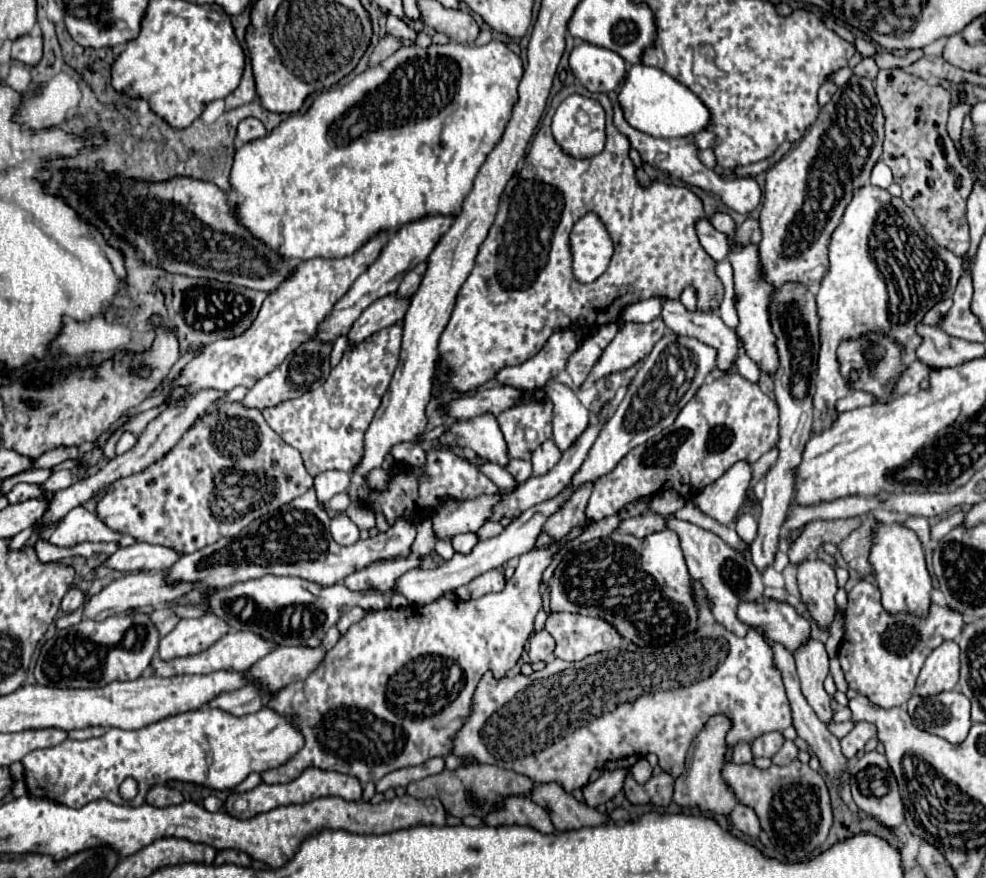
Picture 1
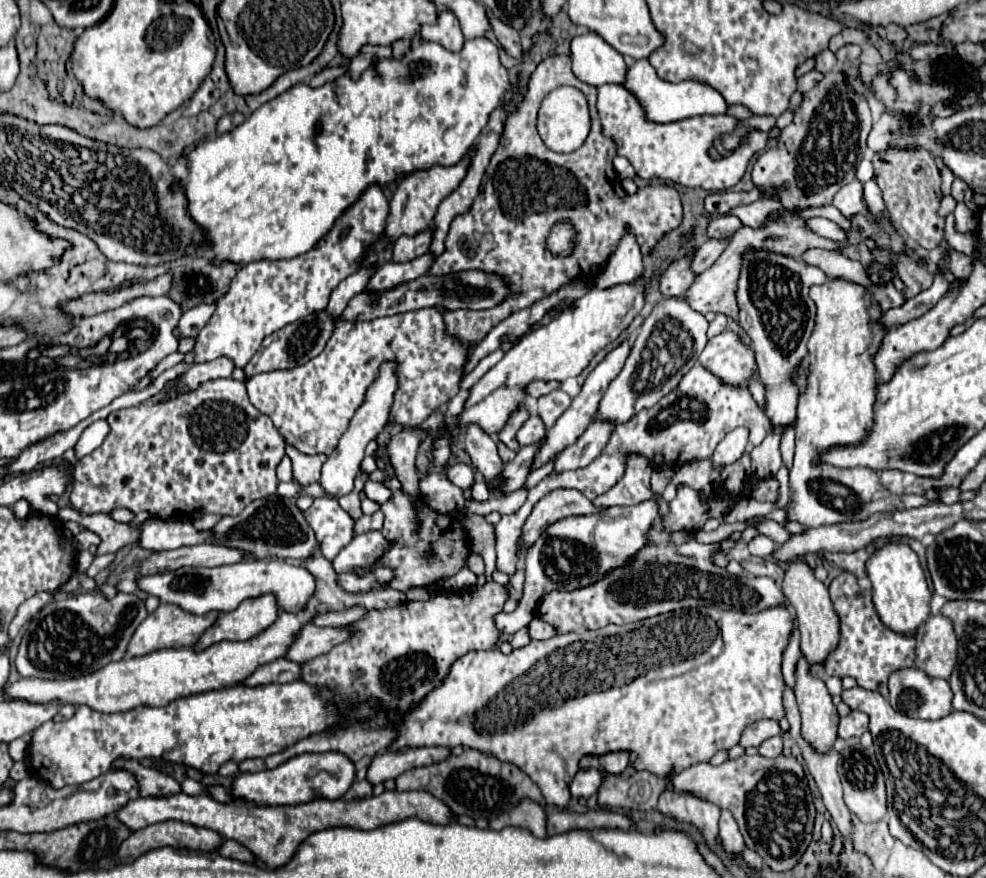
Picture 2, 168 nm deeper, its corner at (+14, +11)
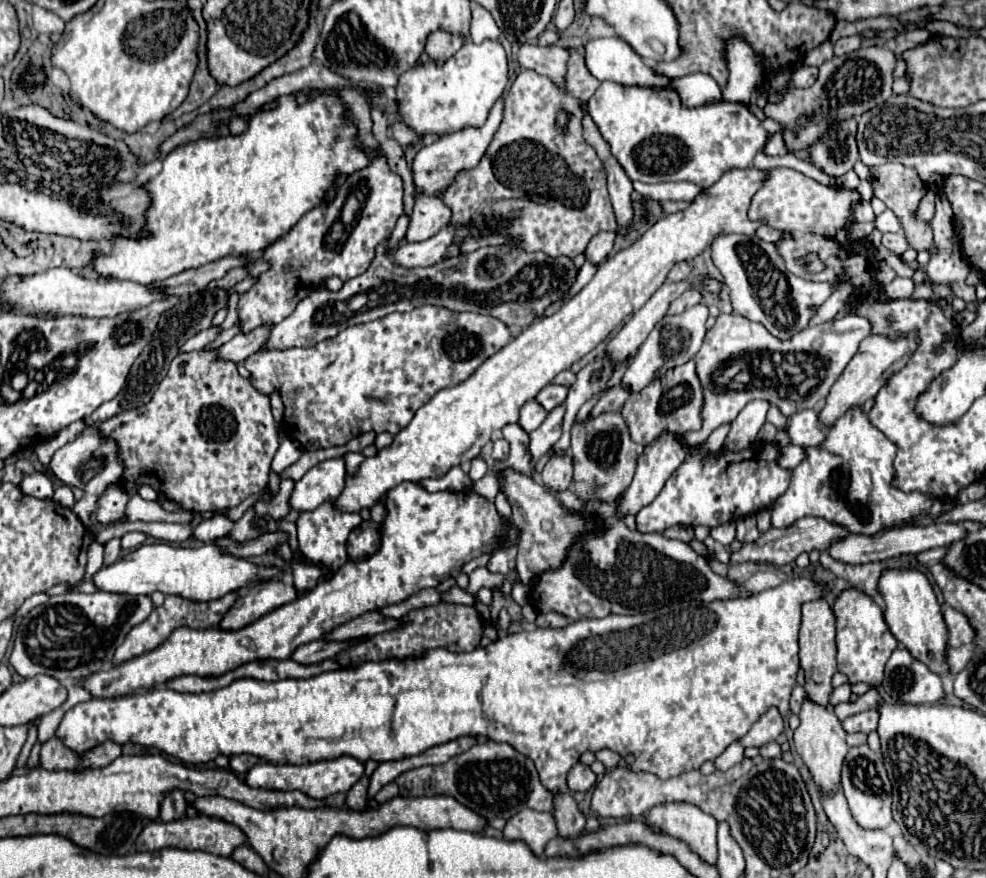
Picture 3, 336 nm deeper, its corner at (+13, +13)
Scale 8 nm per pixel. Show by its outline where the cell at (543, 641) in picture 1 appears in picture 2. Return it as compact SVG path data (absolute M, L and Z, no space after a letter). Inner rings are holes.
M533 618L531 624L529 624L529 636L535 638L535 640L547 640L547 638L551 638L555 634L557 634L557 628L543 622L541 618Z

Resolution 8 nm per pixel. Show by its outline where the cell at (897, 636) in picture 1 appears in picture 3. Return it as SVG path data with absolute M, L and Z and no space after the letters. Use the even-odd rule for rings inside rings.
M846 588L836 596L832 610L836 614L838 672L846 674L850 684L866 682L870 688L880 688L886 662L892 656L894 648L898 648L898 640L892 636L884 622L882 608L872 596L866 596L866 592L858 588Z

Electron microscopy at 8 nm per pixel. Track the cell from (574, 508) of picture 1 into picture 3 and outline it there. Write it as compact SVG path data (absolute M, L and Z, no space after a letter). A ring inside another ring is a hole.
M614 386L610 388L594 406L594 410L590 412L590 418L594 416L600 416L602 412L620 412L622 410L622 404L626 402L628 398L628 390L620 388L620 386Z

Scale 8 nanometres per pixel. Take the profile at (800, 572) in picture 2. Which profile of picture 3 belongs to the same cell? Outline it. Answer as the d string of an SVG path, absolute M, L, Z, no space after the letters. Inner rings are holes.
M826 598L802 604L802 628L800 628L800 666L806 672L806 696L822 706L828 704L832 694L832 676L836 672L836 618Z

